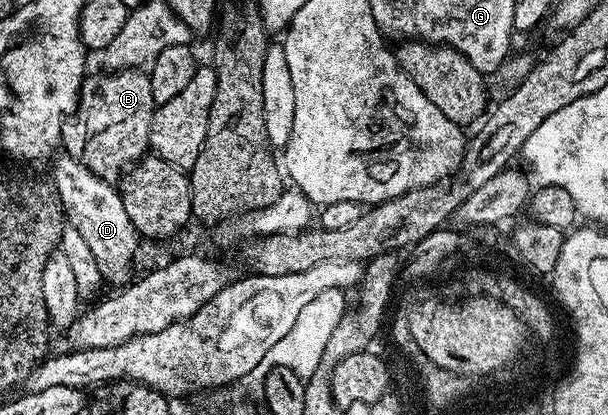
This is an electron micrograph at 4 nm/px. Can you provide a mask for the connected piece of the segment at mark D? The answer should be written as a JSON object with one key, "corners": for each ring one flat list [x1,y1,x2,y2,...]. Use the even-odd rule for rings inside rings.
{"corners":[[57,154,53,163,51,180,62,203,63,214,69,226,77,229,87,242,103,282,127,284,132,277,130,273,140,236,125,212,121,192,109,180,96,177,86,165,68,154]]}

